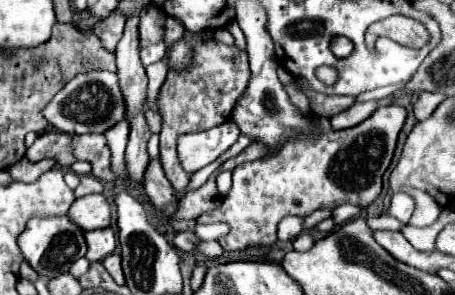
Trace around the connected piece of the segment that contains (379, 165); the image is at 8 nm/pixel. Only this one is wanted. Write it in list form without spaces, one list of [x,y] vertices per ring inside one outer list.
[[[389,105],[379,107],[369,119],[351,129],[333,131],[325,117],[311,115],[315,131],[307,137],[295,137],[277,155],[235,167],[233,187],[221,207],[196,221],[229,223],[231,233],[219,243],[225,251],[235,251],[249,245],[273,245],[277,241],[277,225],[287,215],[307,217],[321,207],[337,207],[343,203],[367,207],[381,193],[381,179],[393,159],[405,119],[405,107]]]

